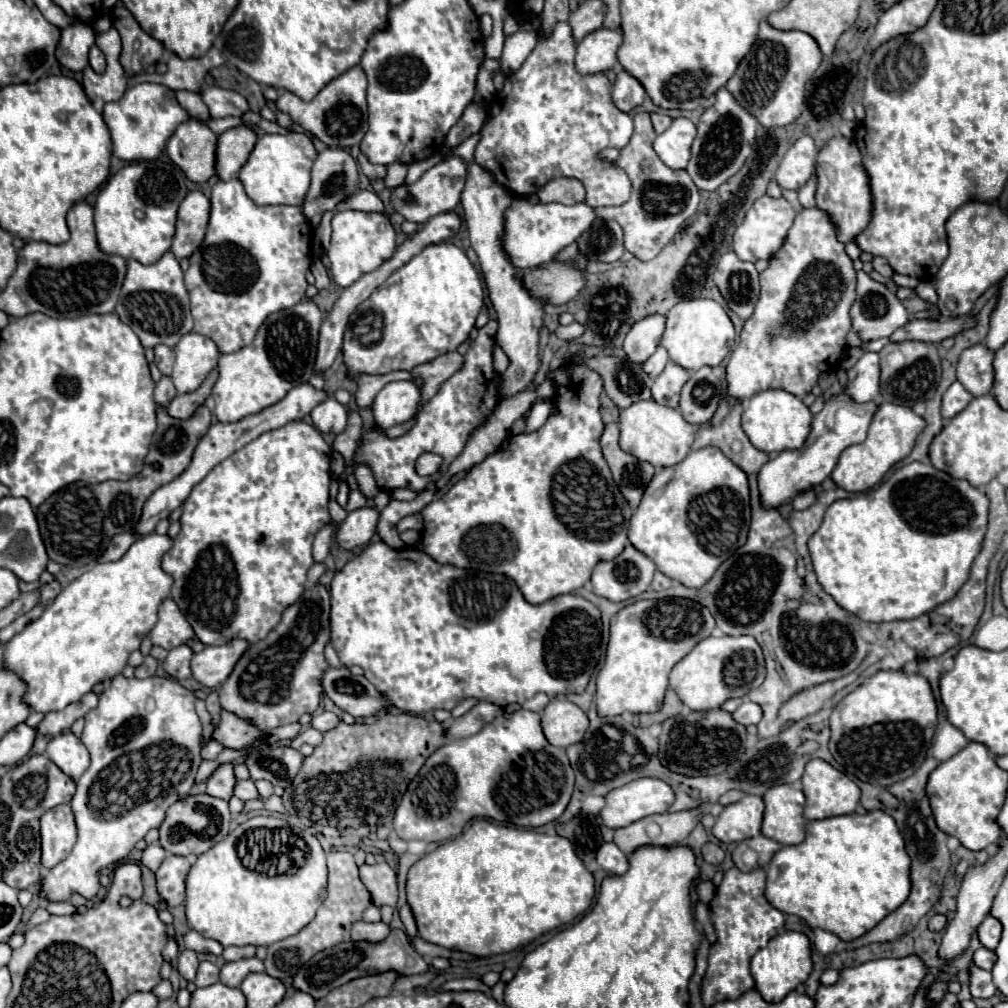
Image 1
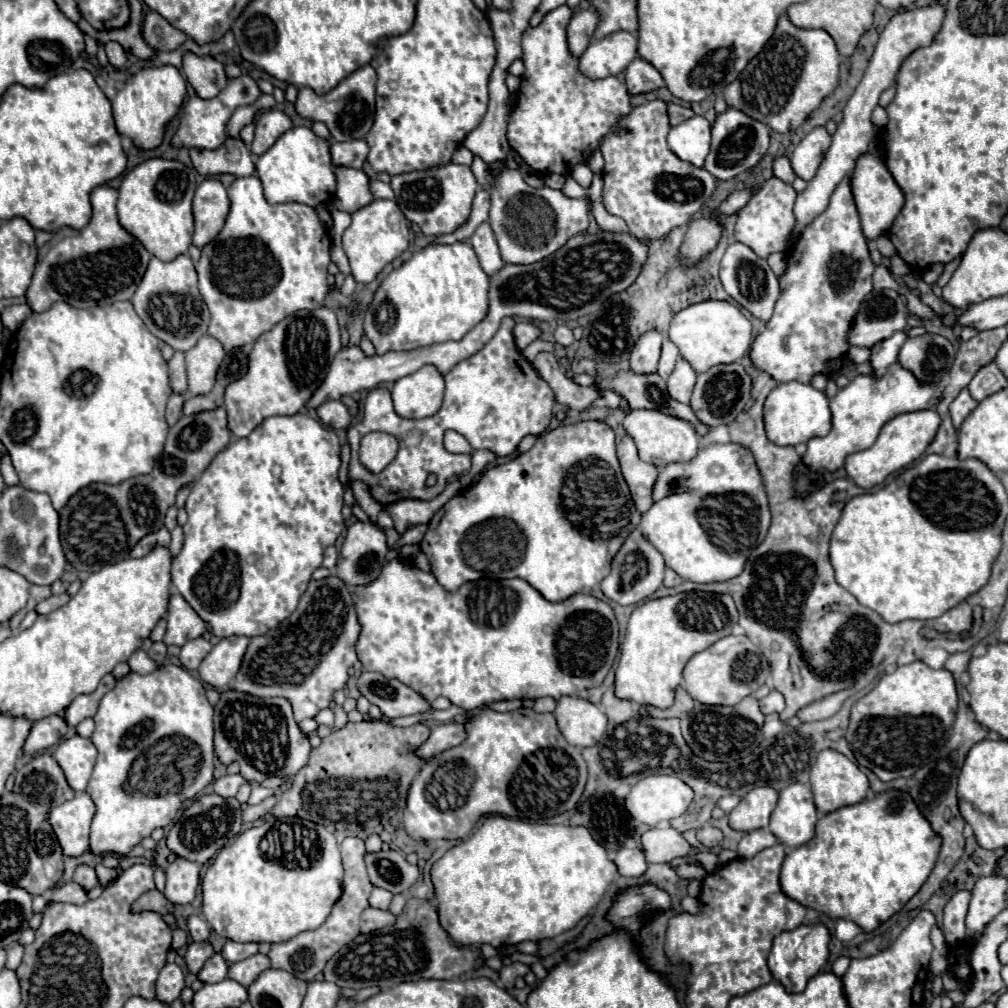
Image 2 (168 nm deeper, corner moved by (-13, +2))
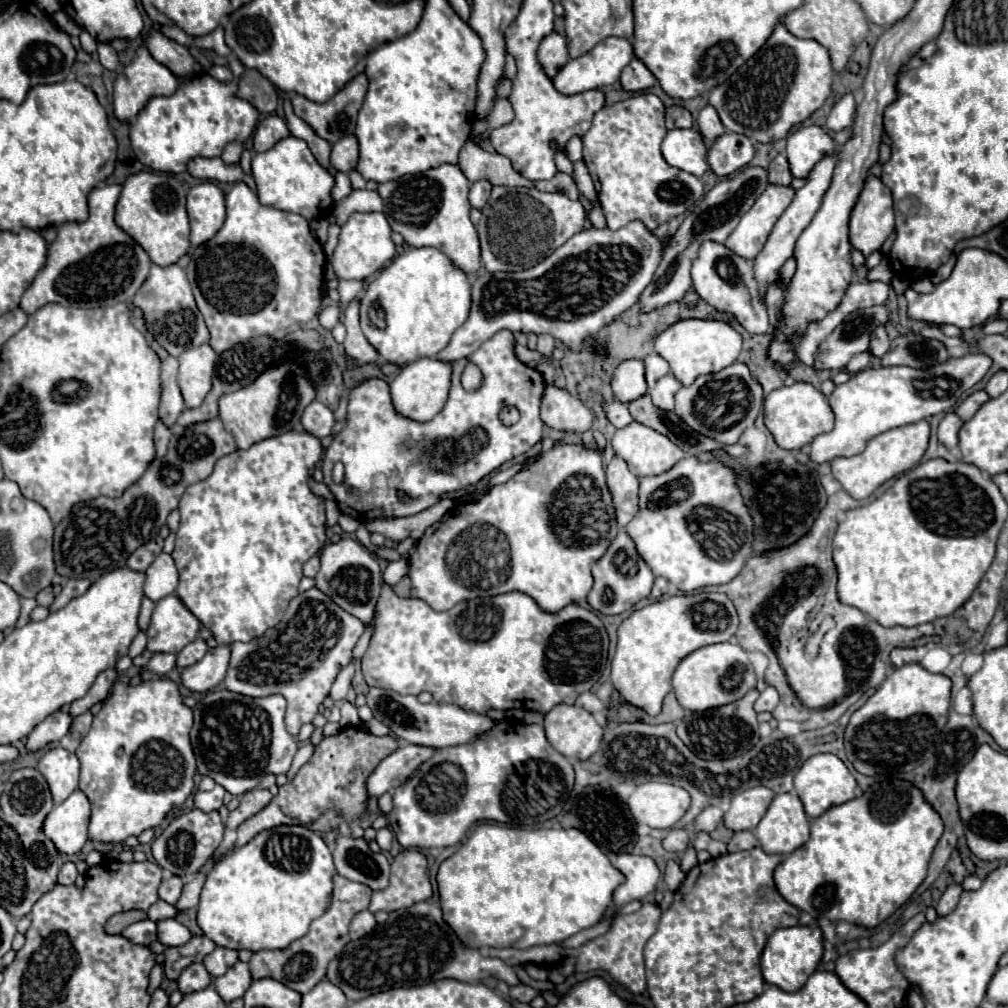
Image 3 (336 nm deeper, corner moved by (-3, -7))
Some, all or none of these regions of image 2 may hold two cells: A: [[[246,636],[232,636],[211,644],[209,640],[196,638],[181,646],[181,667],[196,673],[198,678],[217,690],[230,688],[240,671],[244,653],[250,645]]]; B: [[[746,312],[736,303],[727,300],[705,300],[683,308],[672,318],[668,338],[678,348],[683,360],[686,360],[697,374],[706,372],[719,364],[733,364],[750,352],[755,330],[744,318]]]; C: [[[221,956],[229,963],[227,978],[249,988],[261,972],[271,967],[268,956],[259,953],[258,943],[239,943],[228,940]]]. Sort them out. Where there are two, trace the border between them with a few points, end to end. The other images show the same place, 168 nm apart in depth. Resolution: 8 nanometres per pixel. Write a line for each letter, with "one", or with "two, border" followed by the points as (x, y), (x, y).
A: two, border (214, 644), (199, 663), (196, 672)
B: one
C: two, border (258, 953), (243, 959), (229, 963)

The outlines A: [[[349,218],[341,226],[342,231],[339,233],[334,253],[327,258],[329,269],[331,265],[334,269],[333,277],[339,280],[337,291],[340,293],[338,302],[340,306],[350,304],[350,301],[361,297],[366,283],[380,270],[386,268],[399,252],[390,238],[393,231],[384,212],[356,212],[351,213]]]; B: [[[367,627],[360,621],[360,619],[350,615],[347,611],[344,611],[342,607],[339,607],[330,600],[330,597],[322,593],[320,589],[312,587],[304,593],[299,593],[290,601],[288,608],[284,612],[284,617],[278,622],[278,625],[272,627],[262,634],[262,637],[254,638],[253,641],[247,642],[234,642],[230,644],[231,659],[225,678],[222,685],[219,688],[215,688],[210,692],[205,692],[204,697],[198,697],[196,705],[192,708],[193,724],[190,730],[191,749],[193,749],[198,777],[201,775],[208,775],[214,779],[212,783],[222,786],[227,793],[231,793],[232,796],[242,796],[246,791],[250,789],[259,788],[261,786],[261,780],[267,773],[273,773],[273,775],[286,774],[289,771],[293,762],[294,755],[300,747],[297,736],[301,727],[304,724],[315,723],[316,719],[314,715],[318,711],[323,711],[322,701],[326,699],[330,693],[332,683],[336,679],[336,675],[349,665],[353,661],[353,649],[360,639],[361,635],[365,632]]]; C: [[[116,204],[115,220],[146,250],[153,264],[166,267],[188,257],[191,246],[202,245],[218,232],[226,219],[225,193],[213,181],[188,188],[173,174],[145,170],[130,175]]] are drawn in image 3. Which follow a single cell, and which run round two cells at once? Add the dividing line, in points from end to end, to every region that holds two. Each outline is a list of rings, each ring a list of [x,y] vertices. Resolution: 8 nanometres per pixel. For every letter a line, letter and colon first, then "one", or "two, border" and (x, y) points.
A: two, border (339, 280), (363, 279), (366, 282)
B: two, border (223, 686), (248, 696), (279, 694), (286, 702), (285, 728), (296, 738)
C: two, border (188, 188), (186, 190), (186, 213), (189, 222), (189, 241), (191, 245)

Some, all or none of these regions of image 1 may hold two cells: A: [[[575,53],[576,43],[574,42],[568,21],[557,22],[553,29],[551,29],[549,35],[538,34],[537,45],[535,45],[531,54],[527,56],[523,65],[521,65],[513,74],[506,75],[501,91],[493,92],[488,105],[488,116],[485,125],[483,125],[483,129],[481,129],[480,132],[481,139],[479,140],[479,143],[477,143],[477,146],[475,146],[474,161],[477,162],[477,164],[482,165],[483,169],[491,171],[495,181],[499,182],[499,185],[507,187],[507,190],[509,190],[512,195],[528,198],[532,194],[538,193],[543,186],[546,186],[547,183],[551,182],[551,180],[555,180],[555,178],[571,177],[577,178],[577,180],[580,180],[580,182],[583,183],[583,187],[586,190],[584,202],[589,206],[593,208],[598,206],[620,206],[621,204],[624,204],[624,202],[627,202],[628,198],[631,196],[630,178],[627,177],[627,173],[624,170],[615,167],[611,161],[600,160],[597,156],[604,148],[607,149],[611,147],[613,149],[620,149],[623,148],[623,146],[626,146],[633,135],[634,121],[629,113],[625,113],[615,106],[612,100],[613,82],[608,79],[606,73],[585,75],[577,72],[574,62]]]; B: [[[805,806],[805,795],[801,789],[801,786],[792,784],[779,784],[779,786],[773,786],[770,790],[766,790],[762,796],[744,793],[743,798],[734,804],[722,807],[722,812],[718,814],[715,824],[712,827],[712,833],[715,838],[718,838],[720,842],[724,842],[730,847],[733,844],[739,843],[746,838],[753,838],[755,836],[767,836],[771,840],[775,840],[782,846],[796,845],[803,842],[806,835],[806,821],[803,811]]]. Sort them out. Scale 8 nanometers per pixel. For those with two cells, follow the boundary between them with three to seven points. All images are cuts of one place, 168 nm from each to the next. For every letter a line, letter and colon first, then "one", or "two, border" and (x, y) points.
A: one
B: two, border (763, 797), (762, 816), (761, 834)

